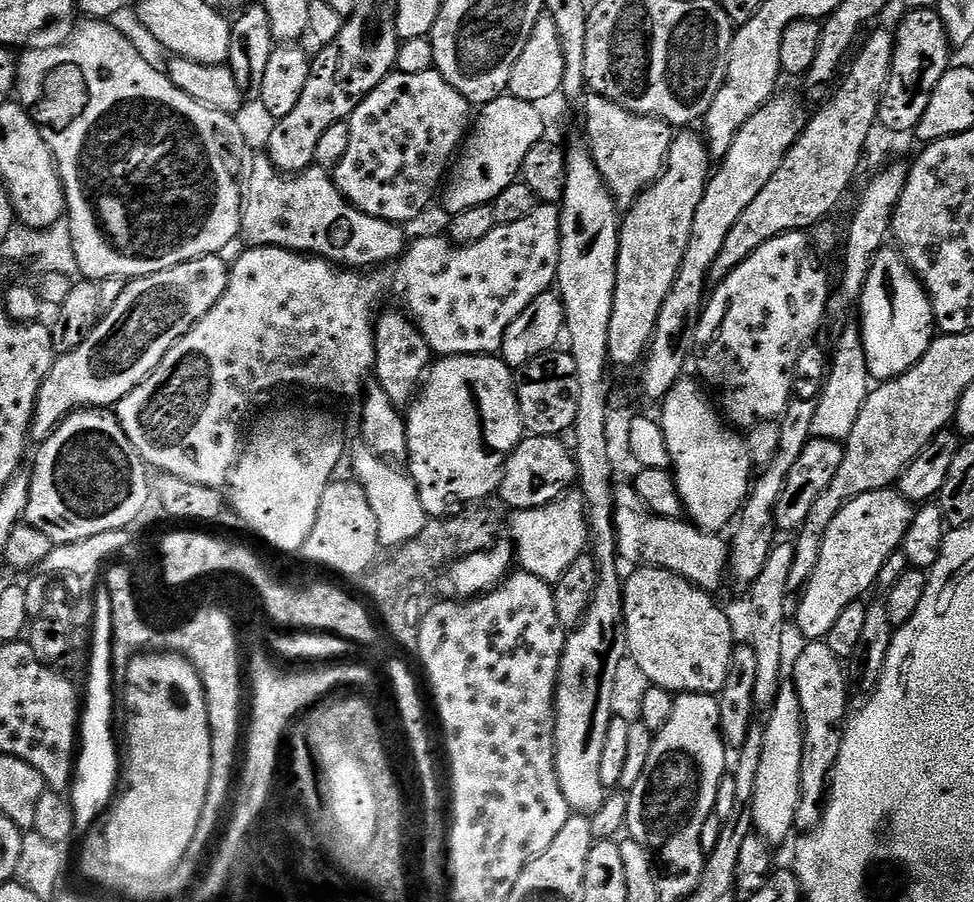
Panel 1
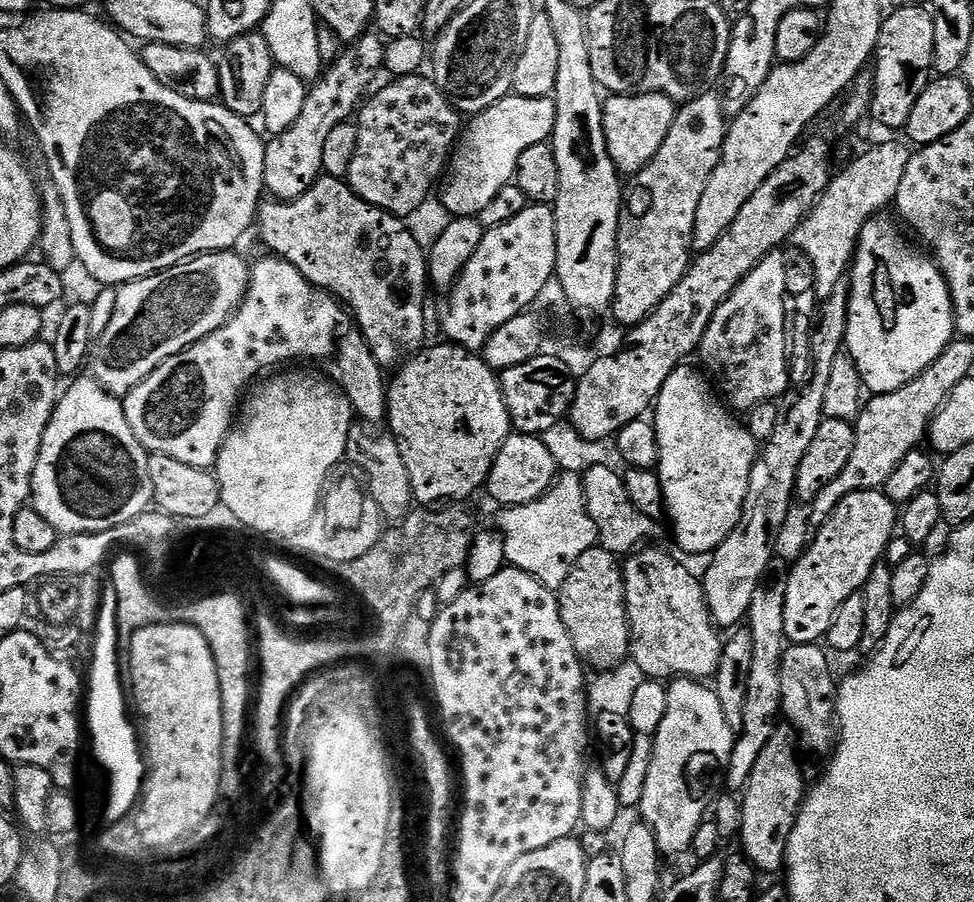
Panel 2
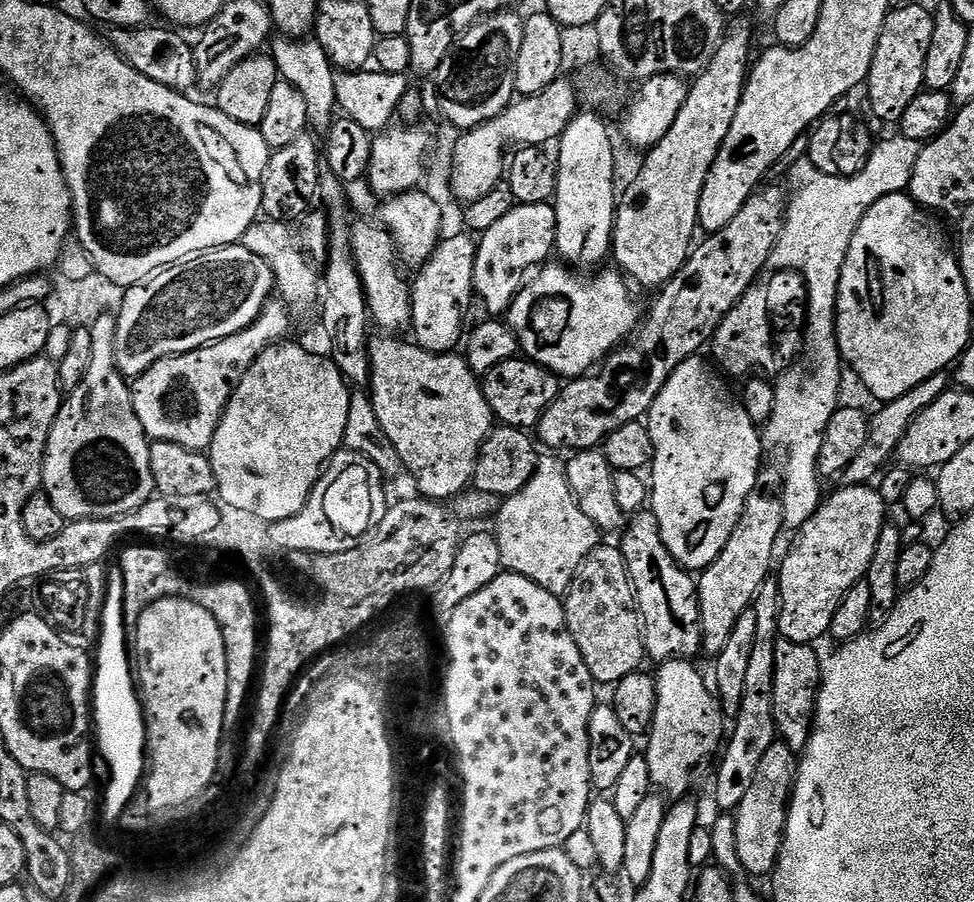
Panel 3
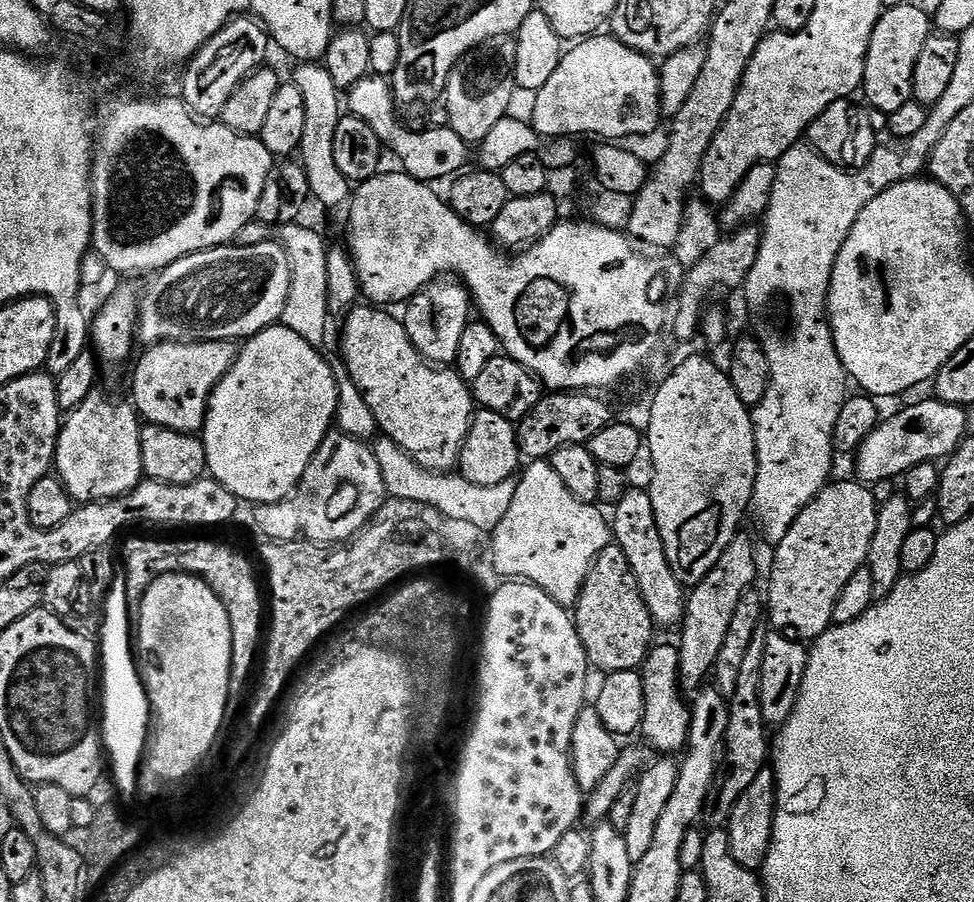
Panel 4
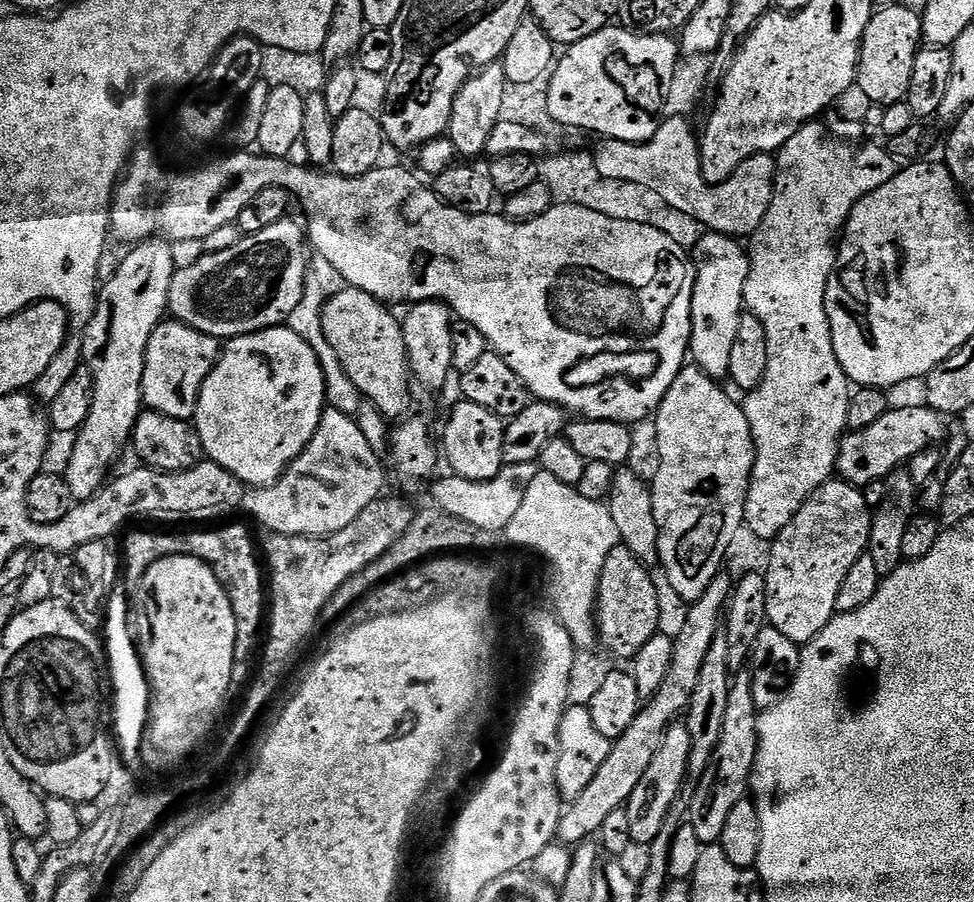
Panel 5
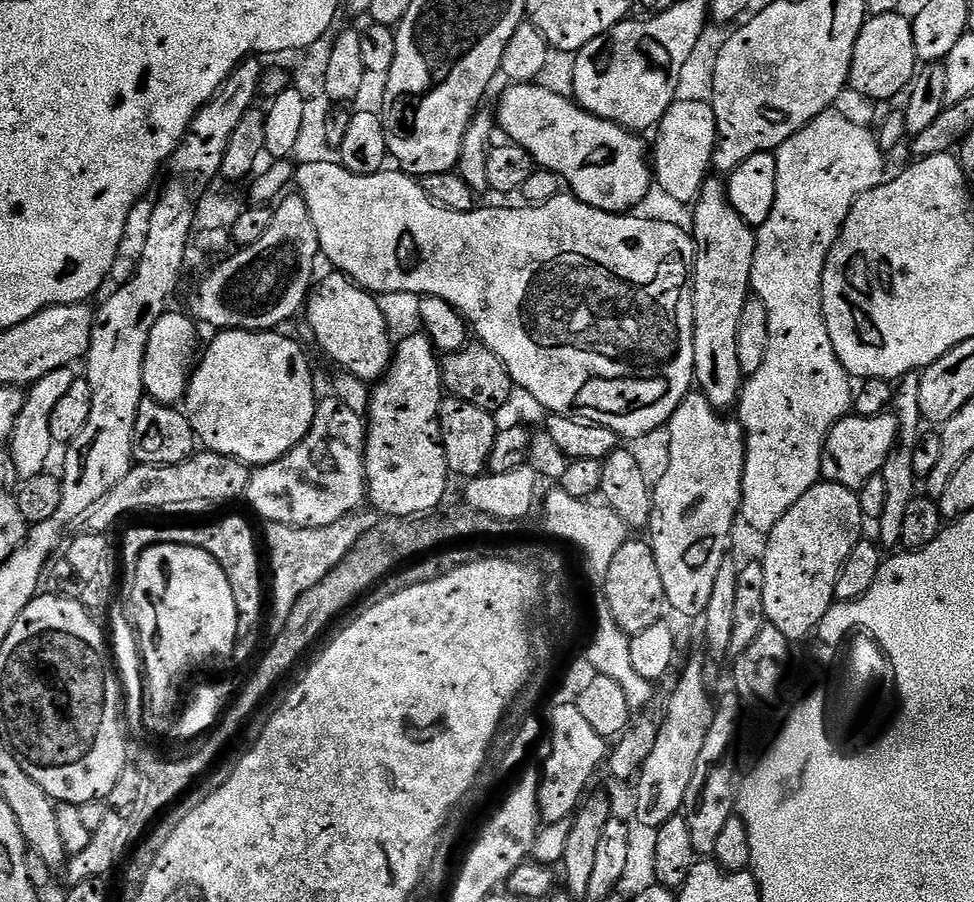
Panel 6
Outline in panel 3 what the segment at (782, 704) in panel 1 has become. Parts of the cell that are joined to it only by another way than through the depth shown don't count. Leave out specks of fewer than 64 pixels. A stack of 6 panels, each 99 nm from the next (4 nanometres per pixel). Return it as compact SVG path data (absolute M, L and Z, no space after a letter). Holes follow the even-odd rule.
M777 742L762 754L762 762L758 762L758 770L754 770L754 782L750 782L750 790L746 790L746 798L734 810L736 829L738 830L738 862L742 862L744 872L752 876L771 877L780 857L780 847L784 841L784 827L788 821L788 806L792 799L792 789L796 786L796 769L798 756L790 750L790 746Z

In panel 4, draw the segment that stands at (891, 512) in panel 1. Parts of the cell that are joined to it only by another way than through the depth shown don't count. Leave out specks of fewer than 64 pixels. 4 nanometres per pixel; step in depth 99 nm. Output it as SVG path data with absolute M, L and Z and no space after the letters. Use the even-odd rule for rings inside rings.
M844 480L841 484L829 483L804 507L802 514L794 518L794 526L786 530L786 538L782 538L782 542L774 548L776 557L772 560L772 577L768 580L766 591L766 616L770 624L772 620L773 629L787 630L804 642L815 641L816 637L832 627L834 602L838 602L842 586L850 582L854 570L868 563L870 538L874 538L878 505L872 496L871 487L852 480Z

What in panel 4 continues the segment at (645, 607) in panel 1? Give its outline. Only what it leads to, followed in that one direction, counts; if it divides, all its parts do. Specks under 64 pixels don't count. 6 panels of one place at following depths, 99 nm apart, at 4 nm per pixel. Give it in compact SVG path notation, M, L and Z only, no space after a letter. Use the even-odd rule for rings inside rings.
M629 487L626 494L614 506L616 517L611 517L614 543L622 546L626 558L630 561L630 570L634 570L634 578L638 582L638 590L642 590L642 598L650 610L653 621L664 628L679 625L684 619L686 588L680 579L670 570L670 562L666 558L666 550L662 546L662 534L658 530L658 522L654 518L651 491Z

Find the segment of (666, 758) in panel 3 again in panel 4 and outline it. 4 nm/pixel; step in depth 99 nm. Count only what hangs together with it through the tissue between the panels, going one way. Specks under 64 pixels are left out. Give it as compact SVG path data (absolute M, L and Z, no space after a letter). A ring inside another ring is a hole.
M675 643L660 644L649 651L642 667L639 669L642 678L642 690L646 690L646 714L640 727L642 736L648 739L649 749L657 748L660 754L683 753L690 734L692 709L687 699L680 697L682 693L682 677L680 674L680 649Z

